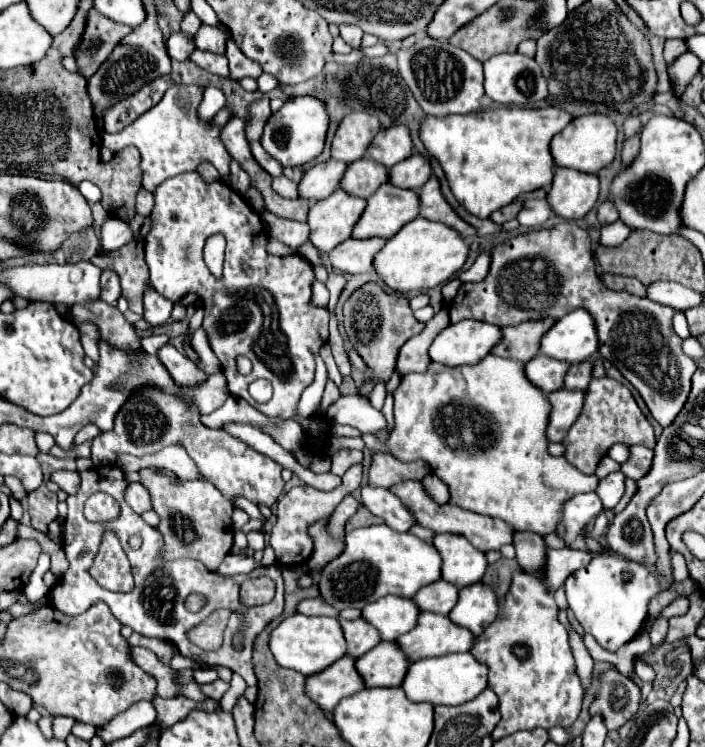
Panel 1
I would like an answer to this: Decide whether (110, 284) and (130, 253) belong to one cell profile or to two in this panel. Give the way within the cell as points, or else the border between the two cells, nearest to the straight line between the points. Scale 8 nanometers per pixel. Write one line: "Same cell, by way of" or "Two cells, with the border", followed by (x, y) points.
Two cells, with the border (102, 269), (112, 269), (113, 271), (117, 272), (117, 275), (120, 277), (121, 295)

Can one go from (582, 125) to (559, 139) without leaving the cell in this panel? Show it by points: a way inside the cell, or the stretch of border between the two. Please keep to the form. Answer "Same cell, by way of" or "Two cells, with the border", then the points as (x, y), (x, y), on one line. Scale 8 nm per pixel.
Same cell, by way of (574, 142)

